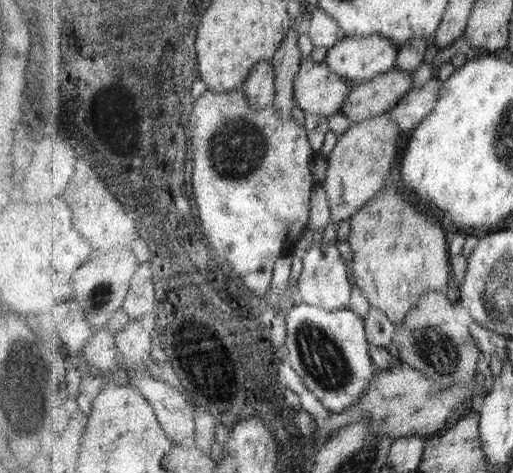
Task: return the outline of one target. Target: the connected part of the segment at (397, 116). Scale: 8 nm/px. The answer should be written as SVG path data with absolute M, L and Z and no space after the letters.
M433 75L425 84L404 94L399 105L389 113L401 131L413 131L437 107L440 87L444 81Z

